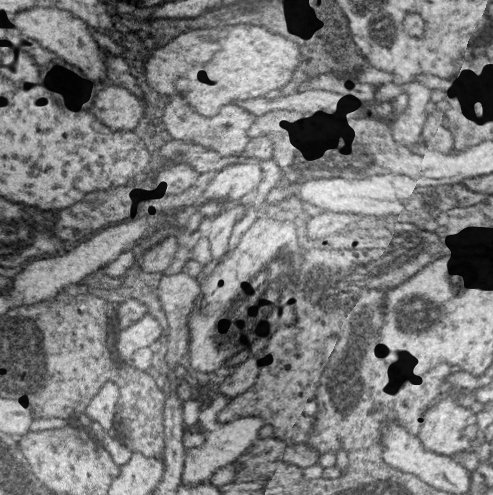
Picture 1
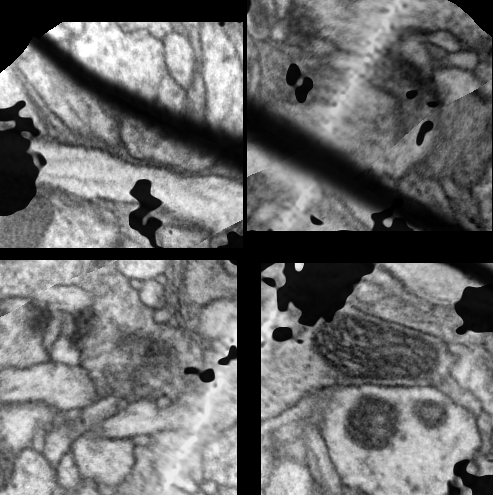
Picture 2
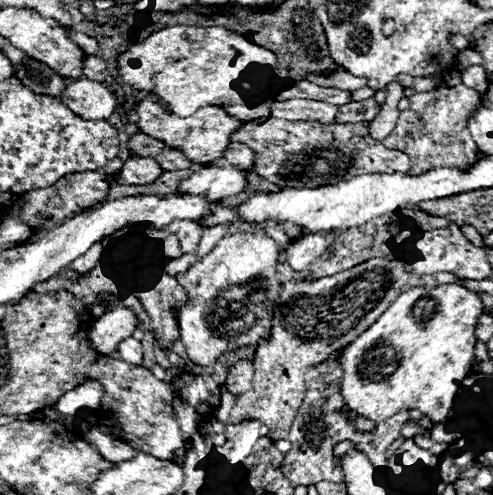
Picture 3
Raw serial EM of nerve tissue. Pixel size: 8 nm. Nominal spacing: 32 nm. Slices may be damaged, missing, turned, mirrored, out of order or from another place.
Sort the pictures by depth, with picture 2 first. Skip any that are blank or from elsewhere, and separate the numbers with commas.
2, 3, 1

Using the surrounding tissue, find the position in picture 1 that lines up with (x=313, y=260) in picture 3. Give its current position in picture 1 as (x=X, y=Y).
(x=329, y=234)

